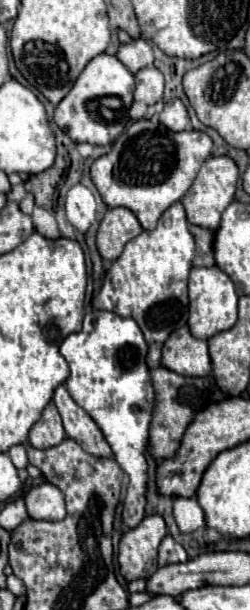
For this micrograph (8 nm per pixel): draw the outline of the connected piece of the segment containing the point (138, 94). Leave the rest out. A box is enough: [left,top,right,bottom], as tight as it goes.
[134,67,164,105]

